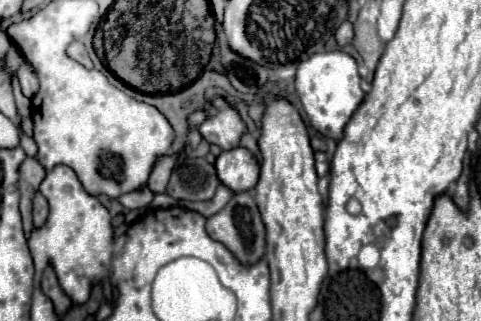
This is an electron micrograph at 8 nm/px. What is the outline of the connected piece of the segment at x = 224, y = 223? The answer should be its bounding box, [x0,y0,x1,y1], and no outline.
[206,192,266,264]

